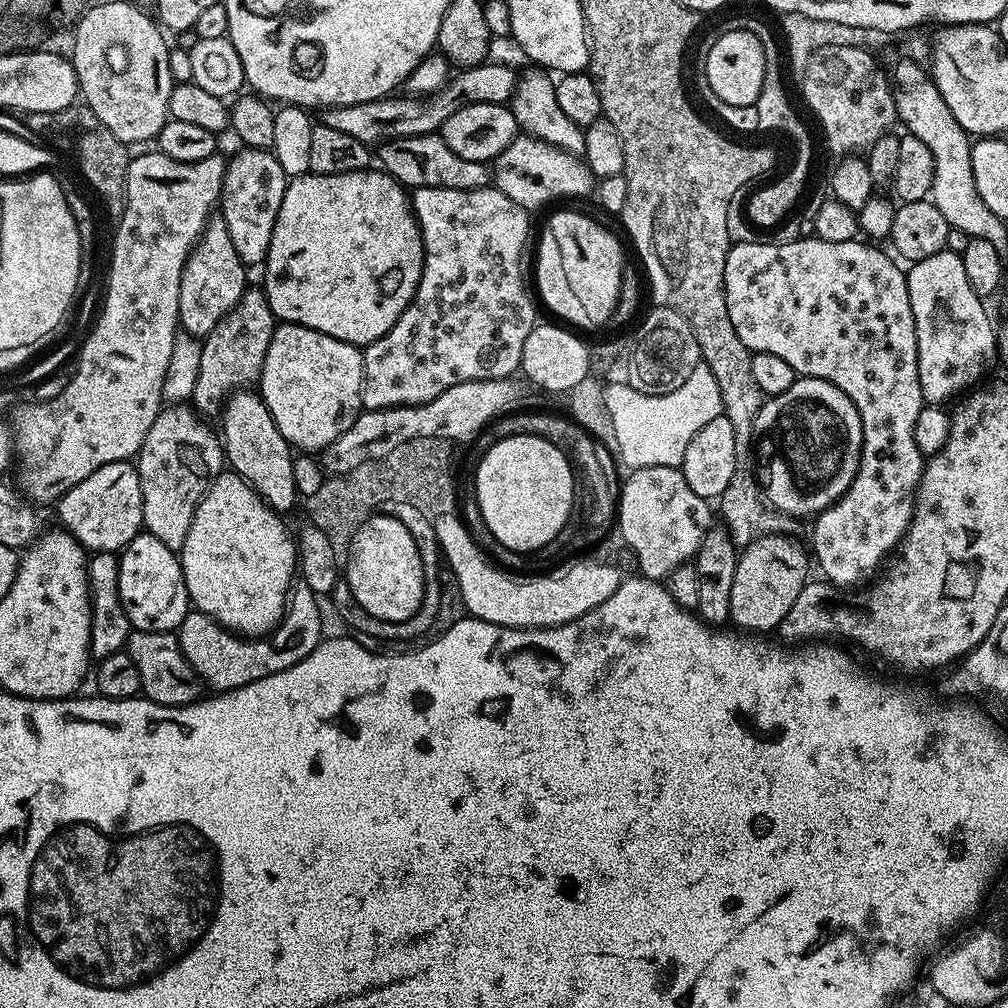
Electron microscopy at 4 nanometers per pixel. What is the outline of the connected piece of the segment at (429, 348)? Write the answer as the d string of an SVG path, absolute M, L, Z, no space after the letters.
M495 186L486 188L470 188L456 190L454 188L417 188L414 192L414 204L418 209L418 223L426 245L426 267L419 288L412 298L408 309L400 316L393 328L382 338L363 349L364 354L364 387L362 404L365 409L399 408L401 405L415 405L419 401L427 403L429 396L436 392L449 390L453 381L470 382L471 380L506 379L520 368L522 346L526 346L526 338L538 323L536 308L532 305L532 296L524 285L524 268L520 263L524 260L524 247L528 244L528 216L525 209L520 208L506 194L502 194Z

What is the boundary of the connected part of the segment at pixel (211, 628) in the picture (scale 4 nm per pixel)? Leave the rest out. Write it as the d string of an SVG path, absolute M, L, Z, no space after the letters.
M303 584L299 585L291 593L289 606L285 611L284 619L281 620L272 638L274 640L269 639L267 642L249 642L247 639L241 638L229 632L227 629L220 627L215 620L211 620L206 614L190 610L186 614L186 618L182 618L180 627L175 633L176 641L180 644L180 650L195 675L199 677L205 685L208 683L209 686L212 687L212 690L223 694L235 688L246 686L250 682L258 682L270 674L278 674L278 671L296 665L306 654L312 653L320 643L323 635L323 633L321 633L322 616L317 600L319 600L317 595L310 591L308 587Z

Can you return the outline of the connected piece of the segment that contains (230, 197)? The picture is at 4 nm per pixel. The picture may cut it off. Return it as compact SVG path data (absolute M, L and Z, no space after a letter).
M251 146L241 149L241 152L227 157L218 208L226 222L226 230L230 230L230 242L234 242L234 250L238 250L240 261L246 266L263 265L268 258L274 222L278 218L290 177L283 172L278 158L269 149Z

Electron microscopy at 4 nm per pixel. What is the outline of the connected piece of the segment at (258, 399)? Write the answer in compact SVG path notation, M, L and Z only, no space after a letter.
M233 391L222 404L222 447L227 463L231 471L237 476L243 476L272 508L281 514L287 514L295 500L298 500L292 477L293 449L288 440L282 438L259 391L240 391Z

